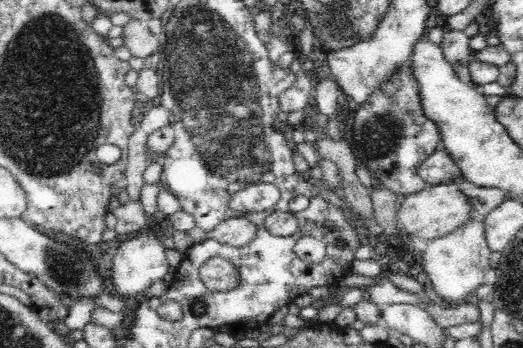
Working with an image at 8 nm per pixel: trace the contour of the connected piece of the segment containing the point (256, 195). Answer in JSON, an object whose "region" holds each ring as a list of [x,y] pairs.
{"region":[[[260,183],[239,190],[230,198],[228,205],[237,214],[256,214],[270,211],[280,198],[280,191],[274,184]]]}

